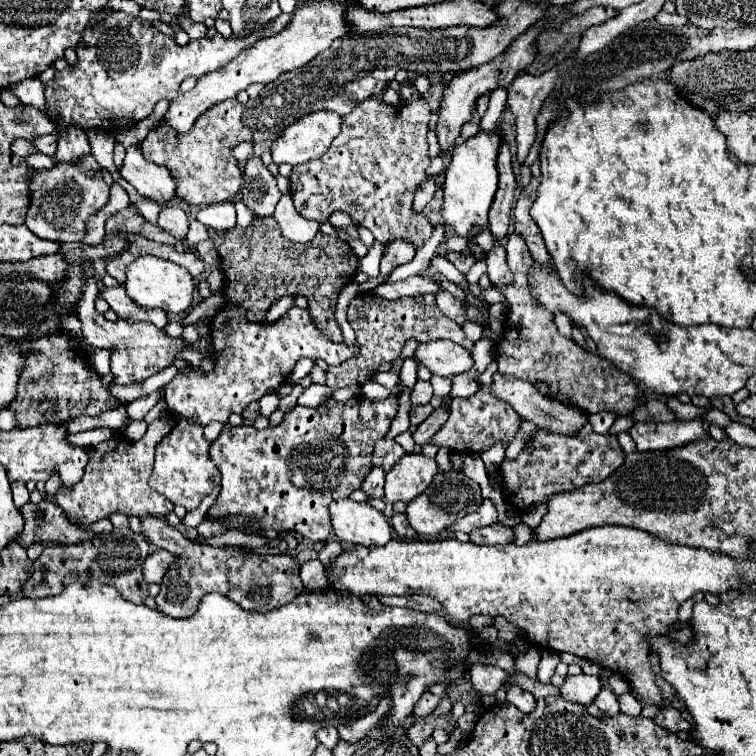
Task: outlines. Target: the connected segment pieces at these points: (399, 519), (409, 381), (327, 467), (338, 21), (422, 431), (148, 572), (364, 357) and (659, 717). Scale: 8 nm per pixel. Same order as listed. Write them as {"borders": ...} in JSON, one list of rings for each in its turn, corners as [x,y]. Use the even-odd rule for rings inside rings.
{"borders":[[[[395,513],[393,519],[391,519],[391,527],[395,529],[395,533],[397,533],[399,537],[407,537],[407,539],[415,539],[415,537],[417,537],[417,533],[415,533],[413,527],[409,525],[405,513]]],[[[409,357],[409,359],[405,359],[403,365],[401,365],[401,377],[399,377],[399,389],[397,389],[397,391],[401,393],[403,387],[411,387],[411,389],[413,389],[415,381],[417,381],[417,365],[415,365],[415,361]]],[[[355,397],[345,403],[327,399],[319,407],[297,405],[283,415],[283,421],[279,425],[269,425],[267,429],[255,429],[251,425],[239,425],[229,429],[229,425],[225,425],[217,441],[213,441],[211,445],[211,459],[219,467],[223,481],[221,493],[207,511],[207,515],[213,519],[221,519],[227,515],[245,515],[257,521],[263,531],[297,531],[309,541],[325,541],[333,531],[327,507],[331,505],[331,501],[347,499],[353,491],[361,489],[369,469],[373,467],[373,447],[379,439],[385,437],[395,415],[397,399],[393,397],[377,401]]],[[[305,1],[305,3],[299,3],[295,17],[285,27],[285,31],[257,41],[257,45],[245,49],[245,53],[241,53],[229,65],[221,67],[219,71],[207,73],[205,77],[199,77],[197,85],[191,91],[179,93],[171,101],[167,113],[163,115],[163,123],[167,123],[175,133],[187,133],[187,131],[191,131],[197,117],[201,113],[205,113],[211,105],[217,105],[217,103],[227,101],[227,99],[235,99],[237,93],[247,89],[251,83],[271,83],[281,73],[307,65],[317,53],[329,49],[331,43],[337,37],[343,37],[345,33],[349,33],[349,25],[343,17],[343,5],[339,1],[319,1],[319,3]]],[[[439,407],[435,409],[419,427],[417,431],[413,433],[413,441],[417,445],[425,445],[425,443],[431,443],[431,437],[435,435],[437,429],[441,429],[441,425],[447,421],[447,407]]],[[[157,549],[155,553],[151,553],[145,563],[143,563],[143,577],[147,583],[159,583],[165,575],[165,571],[169,569],[169,563],[175,561],[175,555],[171,555],[165,549]]],[[[359,293],[351,303],[349,303],[349,311],[347,311],[347,319],[351,323],[351,327],[355,329],[357,335],[357,343],[361,345],[361,353],[357,357],[353,357],[351,361],[345,361],[337,367],[329,367],[327,369],[327,381],[325,385],[335,391],[343,385],[365,385],[367,381],[371,381],[379,369],[381,363],[391,363],[399,357],[403,345],[407,339],[417,339],[417,341],[435,341],[435,339],[451,339],[457,341],[459,345],[471,349],[473,343],[469,339],[465,339],[463,329],[447,319],[437,305],[427,305],[423,301],[417,301],[413,297],[403,297],[397,301],[379,301],[379,297],[373,297],[371,293]]],[[[663,707],[657,715],[655,715],[655,721],[657,725],[665,727],[667,731],[671,733],[677,733],[677,731],[689,731],[690,724],[681,717],[681,713],[677,709],[671,709],[671,707]]]]}

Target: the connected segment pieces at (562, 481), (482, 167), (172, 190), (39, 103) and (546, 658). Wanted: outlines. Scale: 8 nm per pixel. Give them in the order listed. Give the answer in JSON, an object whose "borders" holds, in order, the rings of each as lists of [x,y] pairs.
{"borders":[[[[587,423],[577,435],[565,437],[565,435],[553,435],[547,431],[537,431],[531,437],[531,451],[521,451],[519,457],[513,461],[501,463],[501,489],[503,495],[507,491],[507,501],[519,509],[525,511],[527,507],[545,503],[549,495],[559,491],[573,491],[589,483],[601,483],[607,479],[615,469],[619,469],[625,461],[623,449],[615,435],[599,435],[591,429]]],[[[477,133],[473,139],[453,149],[451,163],[445,169],[443,183],[443,219],[459,235],[471,237],[473,229],[489,227],[489,209],[497,191],[497,151],[501,145],[499,133]]],[[[139,145],[127,147],[127,155],[119,173],[137,189],[139,195],[159,205],[169,205],[171,199],[177,199],[177,181],[173,181],[169,169],[149,163]]],[[[37,77],[35,79],[29,79],[29,81],[21,81],[21,83],[17,83],[17,85],[9,87],[9,89],[11,89],[11,93],[17,99],[21,99],[21,103],[33,105],[33,107],[37,107],[37,109],[41,109],[41,111],[47,113],[47,109],[43,109],[43,105],[45,105],[43,85],[41,85],[41,81]]],[[[545,649],[543,657],[541,657],[541,663],[539,663],[539,681],[541,683],[545,683],[545,685],[551,683],[551,677],[555,675],[557,663],[559,663],[559,653]]]]}

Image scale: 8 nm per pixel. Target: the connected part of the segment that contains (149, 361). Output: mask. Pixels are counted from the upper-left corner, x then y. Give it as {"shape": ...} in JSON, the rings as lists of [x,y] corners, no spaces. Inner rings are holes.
{"shape":[[[87,263],[85,271],[87,271],[87,283],[83,287],[83,297],[77,303],[77,317],[83,321],[85,341],[111,351],[111,373],[113,373],[115,383],[127,385],[131,381],[143,381],[143,379],[159,373],[161,369],[169,367],[175,361],[177,353],[181,353],[183,349],[189,349],[189,347],[195,347],[203,357],[207,357],[211,353],[211,337],[209,335],[205,335],[189,345],[189,343],[185,343],[183,337],[169,337],[163,329],[157,329],[153,323],[129,323],[125,319],[117,319],[117,321],[105,319],[95,309],[97,295],[91,293],[91,289],[99,289],[93,267]]]}

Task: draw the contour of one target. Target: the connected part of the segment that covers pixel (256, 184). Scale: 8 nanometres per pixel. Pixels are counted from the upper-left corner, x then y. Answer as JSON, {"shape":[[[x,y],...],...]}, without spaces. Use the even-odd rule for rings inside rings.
{"shape":[[[259,157],[247,161],[243,169],[245,185],[241,187],[241,201],[253,211],[255,219],[263,219],[273,215],[277,201],[281,199],[281,191],[277,189],[275,177],[261,163]]]}

